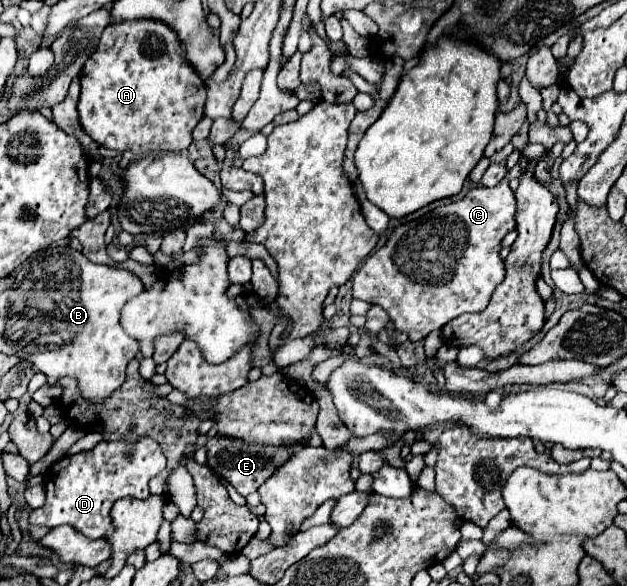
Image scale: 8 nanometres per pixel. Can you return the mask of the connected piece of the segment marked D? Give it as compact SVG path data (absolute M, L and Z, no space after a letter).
M142 438L132 456L126 456L128 442L100 442L90 452L64 456L46 472L46 502L42 508L30 510L28 522L34 526L56 528L62 524L72 526L84 536L96 540L112 534L110 508L116 500L132 496L144 500L150 496L148 480L166 468L166 458L152 438Z

